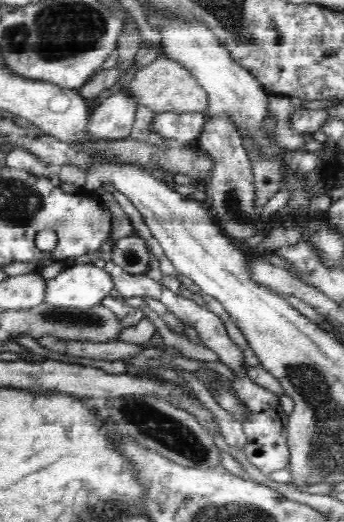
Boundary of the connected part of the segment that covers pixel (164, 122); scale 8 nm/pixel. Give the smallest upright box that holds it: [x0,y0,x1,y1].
[152,112,208,146]

